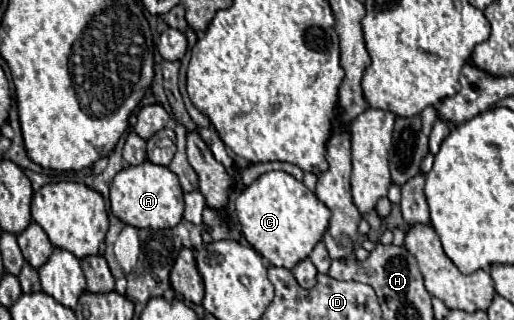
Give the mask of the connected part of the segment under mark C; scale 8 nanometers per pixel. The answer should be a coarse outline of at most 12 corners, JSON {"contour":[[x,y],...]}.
{"contour":[[265,172],[235,198],[271,266],[307,258],[329,210],[303,182]]}

